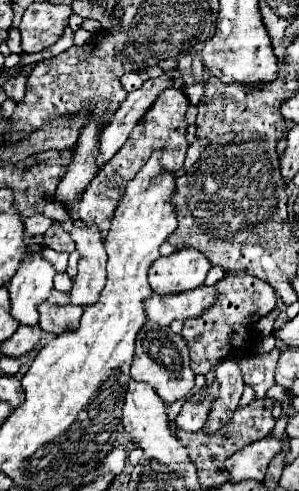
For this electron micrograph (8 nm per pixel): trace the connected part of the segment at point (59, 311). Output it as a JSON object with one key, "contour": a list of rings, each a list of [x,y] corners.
{"contour":[[[44,300],[38,304],[38,312],[40,312],[40,328],[46,332],[60,334],[62,330],[66,330],[66,326],[78,326],[78,318],[82,316],[84,308],[74,304],[56,306]]]}

